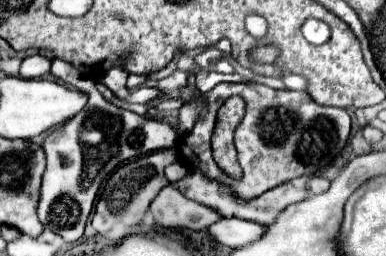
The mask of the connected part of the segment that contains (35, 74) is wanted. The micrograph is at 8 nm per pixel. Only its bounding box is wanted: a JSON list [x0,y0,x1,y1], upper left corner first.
[20,55,50,79]

